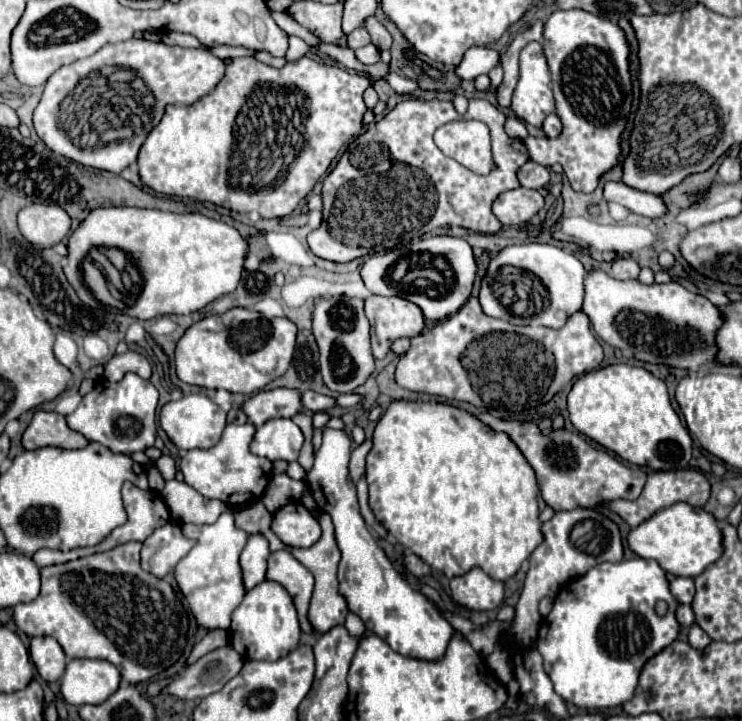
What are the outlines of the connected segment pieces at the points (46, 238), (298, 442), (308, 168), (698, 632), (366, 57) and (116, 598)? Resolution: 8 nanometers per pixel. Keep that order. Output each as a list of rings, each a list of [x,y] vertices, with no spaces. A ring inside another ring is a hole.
[[[27,205],[19,211],[19,231],[37,249],[47,249],[71,231],[71,217],[57,205]]]
[[[269,419],[251,443],[251,451],[269,461],[297,461],[303,447],[303,433],[291,419]]]
[[[255,57],[233,59],[227,65],[225,77],[219,81],[213,93],[201,97],[193,105],[165,107],[163,119],[159,121],[159,125],[153,127],[153,131],[147,135],[145,143],[141,145],[139,159],[137,159],[139,177],[143,185],[167,197],[191,197],[191,199],[209,201],[239,213],[257,211],[265,219],[285,217],[293,213],[297,203],[311,193],[313,185],[329,169],[331,161],[337,157],[341,147],[361,131],[363,115],[367,111],[363,103],[363,93],[369,85],[371,83],[365,75],[349,73],[335,65],[313,61],[309,57],[287,63],[281,69],[269,67],[257,61]],[[253,89],[259,89],[259,91],[255,93],[255,97],[249,97]],[[301,93],[307,97],[307,101],[301,101]]]
[[[695,623],[689,631],[689,643],[695,647],[695,649],[705,649],[713,639]]]
[[[367,45],[367,47],[361,47],[355,51],[357,59],[365,65],[371,65],[371,63],[379,63],[381,61],[381,55],[379,55],[379,49],[375,45]]]
[[[133,541],[117,545],[107,553],[95,553],[77,561],[43,567],[41,593],[35,601],[19,603],[13,609],[15,625],[29,637],[55,637],[71,659],[107,659],[117,665],[121,679],[131,685],[153,679],[183,655],[189,631],[189,611],[167,581],[141,569],[139,551],[141,543]]]

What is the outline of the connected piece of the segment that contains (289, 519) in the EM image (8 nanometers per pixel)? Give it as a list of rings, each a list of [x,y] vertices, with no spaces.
[[[293,501],[281,507],[273,515],[271,529],[289,547],[311,547],[321,537],[317,519],[305,509],[301,501]]]

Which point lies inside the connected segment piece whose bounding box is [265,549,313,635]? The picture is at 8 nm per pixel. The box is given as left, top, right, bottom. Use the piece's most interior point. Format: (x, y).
(282, 567)

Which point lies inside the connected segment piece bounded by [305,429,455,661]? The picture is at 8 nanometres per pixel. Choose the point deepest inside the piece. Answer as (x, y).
(387, 604)

